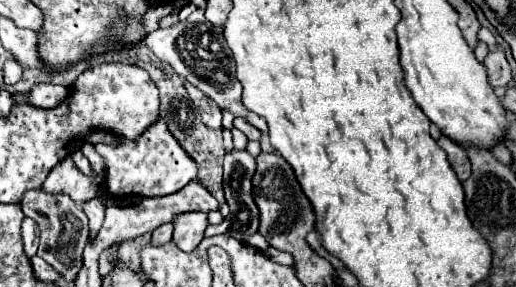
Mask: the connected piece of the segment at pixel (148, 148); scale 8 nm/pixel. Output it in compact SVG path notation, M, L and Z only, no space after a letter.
M159 117L139 139L125 139L119 137L117 141L123 141L119 145L105 145L97 143L95 149L103 159L107 161L107 171L105 171L105 185L107 191L115 197L123 195L141 195L141 197L157 197L157 195L171 195L179 191L183 185L191 183L197 165L195 161L181 149L177 139L169 133L165 119Z

